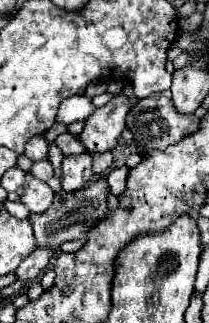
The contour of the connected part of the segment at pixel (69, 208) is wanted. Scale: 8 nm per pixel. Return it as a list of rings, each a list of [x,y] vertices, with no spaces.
[[[97,178],[91,184],[87,184],[83,190],[75,190],[75,194],[55,194],[55,200],[49,210],[43,214],[31,214],[29,222],[33,224],[33,234],[37,240],[37,246],[55,246],[59,248],[67,240],[79,240],[87,238],[87,232],[91,226],[107,212],[107,190],[109,184],[105,178]]]

